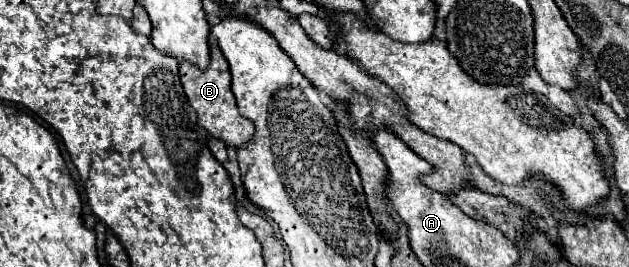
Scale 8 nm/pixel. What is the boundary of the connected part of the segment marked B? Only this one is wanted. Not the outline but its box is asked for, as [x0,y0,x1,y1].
[179,45,253,149]

